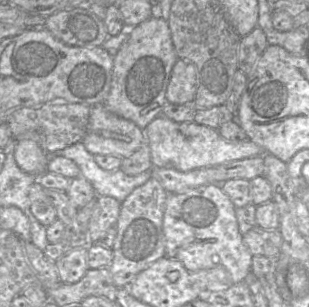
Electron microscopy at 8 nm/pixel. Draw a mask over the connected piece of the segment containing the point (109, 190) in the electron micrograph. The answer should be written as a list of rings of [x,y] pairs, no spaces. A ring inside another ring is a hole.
[[[81,142],[60,150],[56,155],[74,161],[80,169],[81,177],[92,184],[97,196],[113,197],[120,202],[151,177],[151,172],[130,176],[121,169],[104,170]]]

